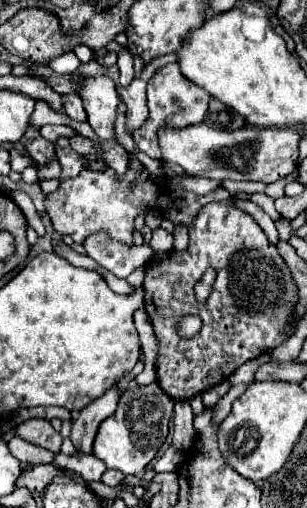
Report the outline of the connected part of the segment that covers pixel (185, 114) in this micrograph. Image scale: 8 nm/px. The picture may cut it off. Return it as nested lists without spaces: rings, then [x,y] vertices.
[[[169,63],[163,69],[159,69],[147,83],[147,101],[149,101],[149,119],[141,129],[133,133],[133,139],[137,147],[147,153],[153,159],[161,159],[161,151],[157,145],[157,129],[159,127],[187,127],[193,123],[201,123],[207,113],[209,93],[191,83],[181,71],[177,63]]]

